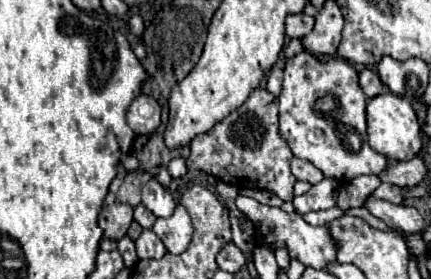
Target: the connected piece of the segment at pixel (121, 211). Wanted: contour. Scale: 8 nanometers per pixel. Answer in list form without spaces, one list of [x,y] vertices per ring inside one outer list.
[[[114,204],[110,208],[104,208],[98,216],[98,226],[104,230],[104,238],[110,240],[124,238],[130,224],[132,224],[132,208],[126,204]]]

